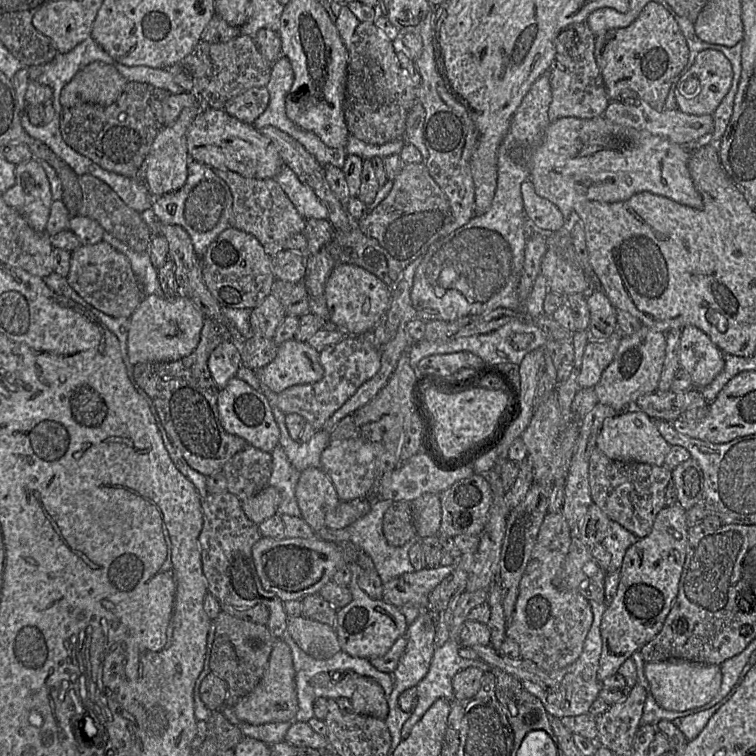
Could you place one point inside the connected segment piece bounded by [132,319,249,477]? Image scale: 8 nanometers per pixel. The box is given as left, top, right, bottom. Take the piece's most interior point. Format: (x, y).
(183, 393)

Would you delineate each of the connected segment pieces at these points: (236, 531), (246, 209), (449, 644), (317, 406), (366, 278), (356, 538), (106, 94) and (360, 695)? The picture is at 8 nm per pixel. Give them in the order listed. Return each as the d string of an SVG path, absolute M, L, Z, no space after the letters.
M228 491L208 494L201 498L201 507L203 526L198 541L208 593L220 604L239 609L249 609L258 604L266 605L270 611L266 626L276 638L282 639L286 633L288 619L284 602L273 592L265 589L252 558L254 544L263 537L258 524L246 516L241 506L241 499Z
M230 170L214 171L227 183L233 196L230 227L253 235L268 255L273 257L285 249L285 243L291 235L304 231L307 220L298 213L275 179L247 178Z
M448 640L443 646L435 648L429 671L417 685L418 704L402 727L401 734L404 737L410 734L414 725L435 701L455 698L452 679L457 672L468 667L478 667L484 672L493 672L495 667L482 660L461 657L458 653L461 646L460 641Z
M346 336L340 342L319 352L323 367L322 379L312 384L294 385L277 394L277 407L285 414L301 415L316 429L321 430L327 420L350 398L359 387L373 378L381 367L380 353L367 336Z
M337 264L326 282L325 300L333 323L346 329L348 335L364 335L383 321L390 305L391 288L359 266Z
M377 497L371 504L369 512L346 528L351 536L349 544L353 548L364 552L372 559L382 582L391 581L403 574L415 571L410 563L408 553L411 547L416 543L421 542L421 539L423 539L415 534L411 540L400 547L393 547L387 543L383 535L382 524L384 514L392 503L392 500L385 500Z
M92 62L63 87L59 102L63 109L81 103L108 105L117 100L127 83L114 65Z
M354 672L347 673L350 673L351 678L357 679L357 687L351 697L352 712L384 719L388 714L389 706L387 702L387 695L385 694L382 686L373 678L360 676Z

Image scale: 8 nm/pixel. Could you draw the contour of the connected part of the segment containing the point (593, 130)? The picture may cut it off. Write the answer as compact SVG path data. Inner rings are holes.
M603 115L591 119L564 117L550 122L541 142L529 151L529 180L536 193L556 205L570 223L577 220L576 205L582 202L620 202L644 191L700 209L703 206L702 197L695 188L688 169L689 147L648 131L611 123Z

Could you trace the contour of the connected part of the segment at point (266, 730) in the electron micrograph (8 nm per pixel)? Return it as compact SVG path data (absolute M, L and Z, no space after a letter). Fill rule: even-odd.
M225 705L220 712L244 734L267 744L285 741L285 735L293 721L270 722L265 724L250 724L240 720L234 713L232 707Z

